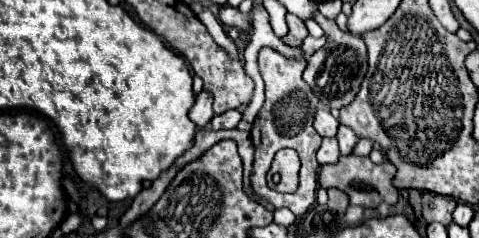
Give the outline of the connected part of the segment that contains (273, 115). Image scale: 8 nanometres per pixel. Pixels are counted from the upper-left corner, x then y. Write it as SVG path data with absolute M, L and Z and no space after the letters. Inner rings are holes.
M264 47L258 53L258 65L260 65L262 79L266 83L266 101L264 101L264 105L262 105L256 121L254 121L254 127L250 131L250 139L252 139L254 147L256 147L254 171L252 171L252 187L260 197L268 199L274 207L288 207L294 215L300 217L306 211L310 211L310 207L316 203L318 169L320 169L320 165L336 163L340 159L338 141L334 137L332 139L328 139L328 137L322 139L316 133L314 125L312 125L320 99L312 93L310 85L302 79L302 71L306 69L306 59L304 57L302 59L290 59L290 57L284 57L284 55L280 55L278 51L274 51L270 47ZM284 147L294 149L298 153L300 161L302 161L300 187L294 193L276 193L274 189L270 189L266 185L266 173L268 173L268 169L272 165L272 159Z

